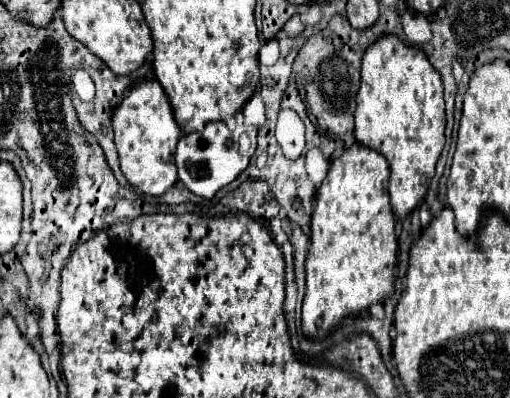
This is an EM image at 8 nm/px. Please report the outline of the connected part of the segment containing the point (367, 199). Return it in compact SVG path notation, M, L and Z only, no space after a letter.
M353 143L341 157L333 159L329 173L317 189L317 205L311 215L311 241L305 259L307 291L303 299L303 331L309 337L325 337L347 315L367 311L373 303L381 303L393 293L393 269L397 265L395 215L387 193L389 163L385 157L361 143Z

